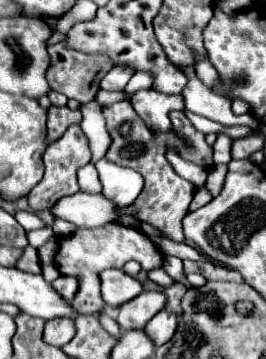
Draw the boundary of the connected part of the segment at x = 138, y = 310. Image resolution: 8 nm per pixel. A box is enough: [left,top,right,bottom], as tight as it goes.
[116,291,166,329]

